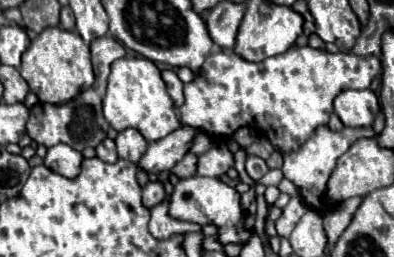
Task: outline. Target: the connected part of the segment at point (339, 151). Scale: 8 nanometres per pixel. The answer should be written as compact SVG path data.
M318 126L312 136L308 138L308 142L304 146L300 146L298 150L294 152L288 152L284 156L284 166L282 166L282 172L288 180L292 180L300 192L302 192L302 198L306 202L308 208L316 210L316 212L326 212L326 210L332 210L336 206L336 202L332 200L322 200L320 194L324 192L326 188L326 180L330 176L330 172L334 170L336 166L336 160L358 140L358 138L374 138L374 130L372 128L344 128L340 132L334 132L330 130L328 126Z

